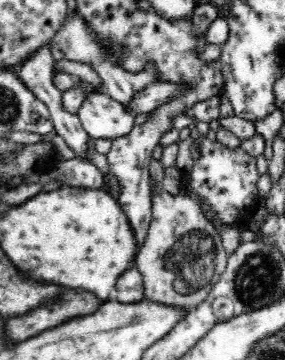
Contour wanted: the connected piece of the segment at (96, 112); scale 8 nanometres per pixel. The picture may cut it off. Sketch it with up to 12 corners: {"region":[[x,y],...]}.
{"region":[[106,92],[88,94],[77,114],[91,138],[120,138],[134,117]]}

